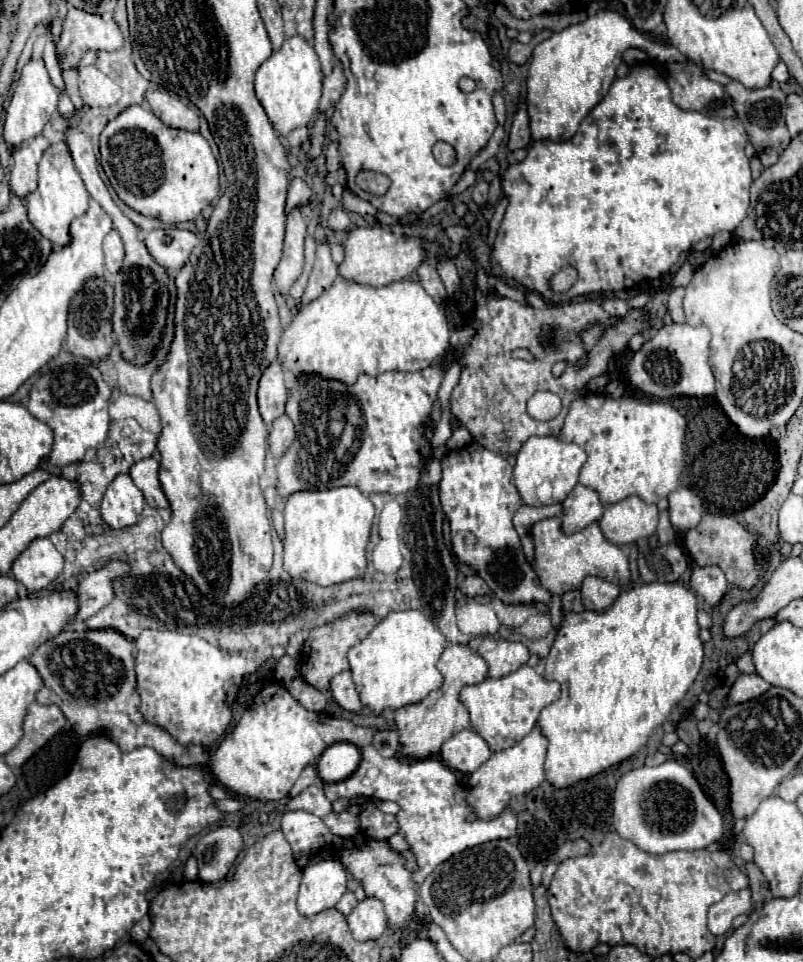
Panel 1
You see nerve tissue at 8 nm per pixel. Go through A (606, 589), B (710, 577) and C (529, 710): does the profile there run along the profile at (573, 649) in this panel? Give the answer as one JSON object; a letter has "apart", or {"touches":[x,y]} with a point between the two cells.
{"A":{"touches":[607,608]},"B":{"touches":[693,590]},"C":{"touches":[552,701]}}

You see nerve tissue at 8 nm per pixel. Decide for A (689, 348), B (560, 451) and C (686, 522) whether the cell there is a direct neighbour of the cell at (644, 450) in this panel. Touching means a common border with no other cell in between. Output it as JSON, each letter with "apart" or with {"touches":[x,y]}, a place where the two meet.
{"A":{"touches":[656,399]},"B":{"touches":[579,447]},"C":{"touches":[673,491]}}

